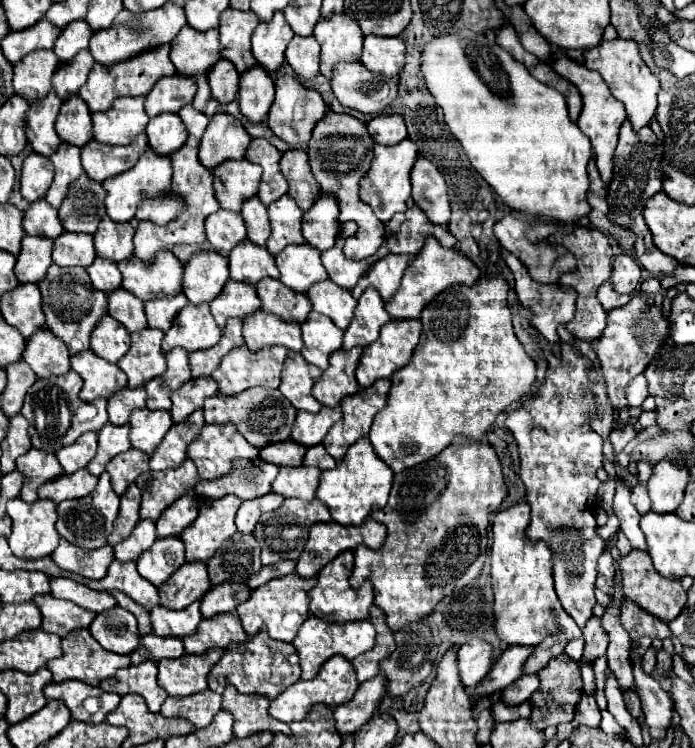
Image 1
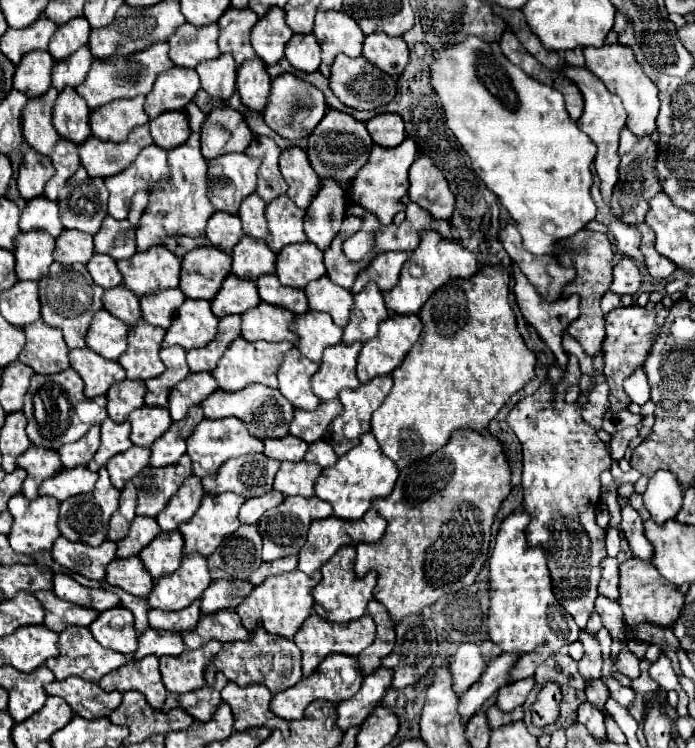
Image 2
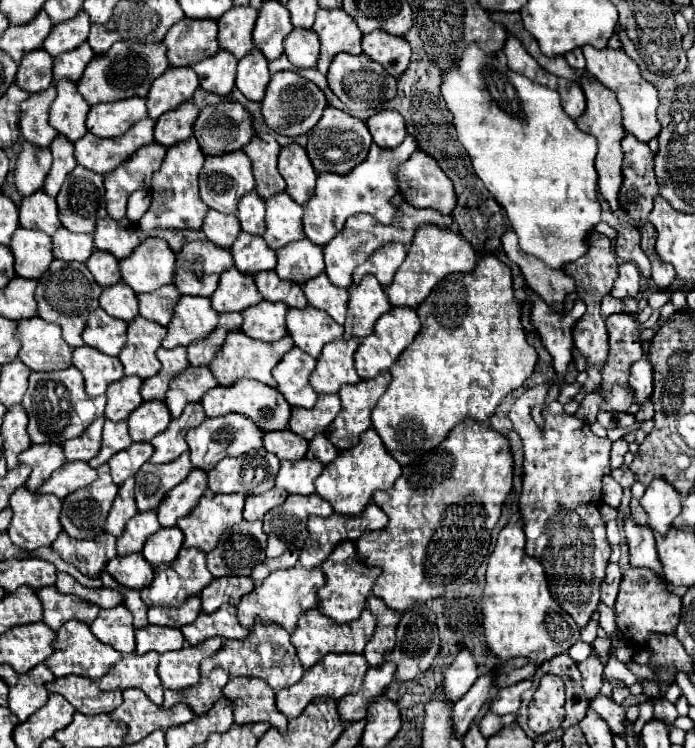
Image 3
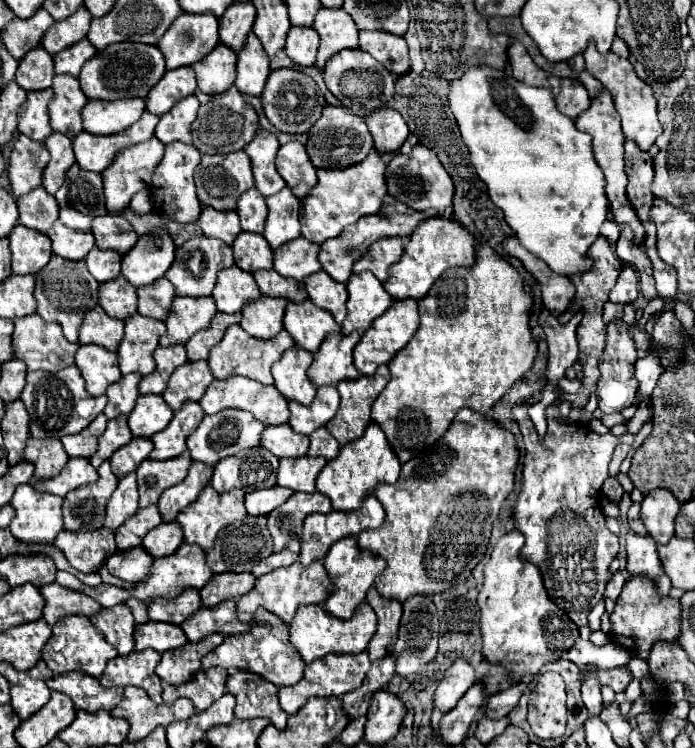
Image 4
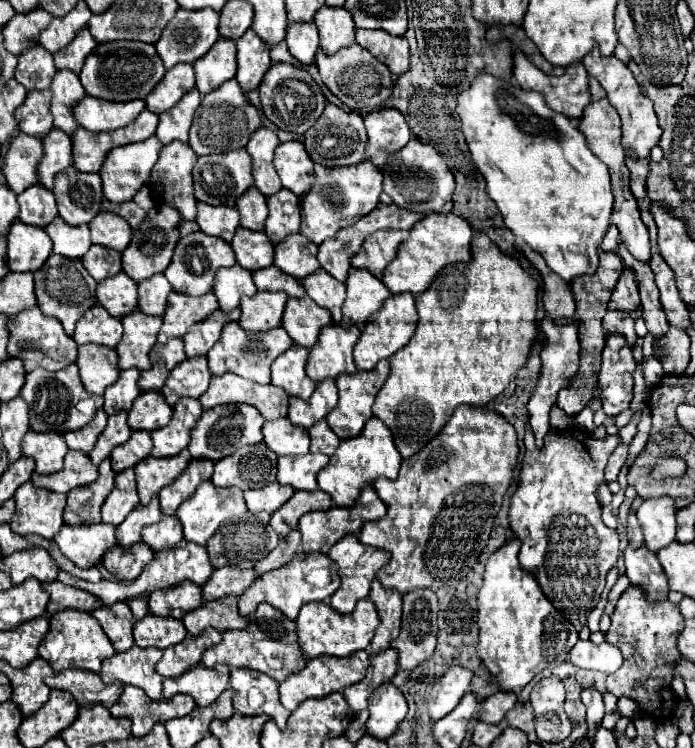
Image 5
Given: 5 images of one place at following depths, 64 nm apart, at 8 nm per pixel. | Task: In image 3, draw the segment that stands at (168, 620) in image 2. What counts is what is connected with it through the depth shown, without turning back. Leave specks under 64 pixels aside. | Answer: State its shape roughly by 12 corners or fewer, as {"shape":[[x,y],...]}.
{"shape":[[200,598],[184,608],[150,608],[148,622],[182,628],[200,614]]}

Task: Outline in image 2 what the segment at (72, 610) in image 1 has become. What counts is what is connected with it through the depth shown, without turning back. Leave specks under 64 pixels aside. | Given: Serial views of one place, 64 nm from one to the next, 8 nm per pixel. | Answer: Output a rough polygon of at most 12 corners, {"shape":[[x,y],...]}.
{"shape":[[52,590],[34,592],[46,610],[44,626],[62,632],[88,626],[92,608],[60,600]]}

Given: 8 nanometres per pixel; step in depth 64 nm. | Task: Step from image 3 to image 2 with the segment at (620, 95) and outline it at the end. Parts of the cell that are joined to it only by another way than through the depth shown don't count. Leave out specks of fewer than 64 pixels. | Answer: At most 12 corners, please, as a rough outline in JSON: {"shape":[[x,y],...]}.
{"shape":[[622,44],[584,48],[586,68],[628,114],[636,136],[656,130],[658,88]]}

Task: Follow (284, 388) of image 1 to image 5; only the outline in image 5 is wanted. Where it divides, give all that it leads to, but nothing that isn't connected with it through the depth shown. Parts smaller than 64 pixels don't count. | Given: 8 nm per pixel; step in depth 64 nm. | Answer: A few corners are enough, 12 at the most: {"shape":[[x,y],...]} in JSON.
{"shape":[[298,344],[272,364],[272,384],[308,400],[316,388],[304,372],[310,350]]}

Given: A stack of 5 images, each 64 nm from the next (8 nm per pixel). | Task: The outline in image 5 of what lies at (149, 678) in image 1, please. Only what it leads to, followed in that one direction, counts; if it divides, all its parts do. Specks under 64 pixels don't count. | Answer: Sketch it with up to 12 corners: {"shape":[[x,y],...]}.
{"shape":[[158,648],[114,654],[102,664],[104,682],[142,688],[162,698],[162,680],[154,670]]}

